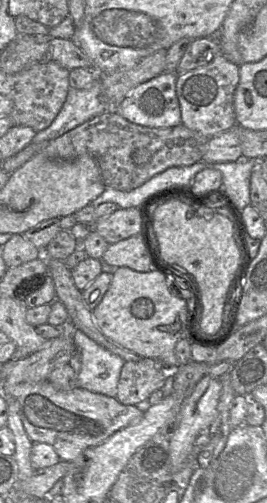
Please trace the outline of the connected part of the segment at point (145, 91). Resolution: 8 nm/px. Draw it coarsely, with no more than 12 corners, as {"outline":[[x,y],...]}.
{"outline":[[177,73],[136,86],[116,113],[150,128],[180,125]]}

